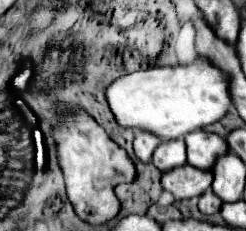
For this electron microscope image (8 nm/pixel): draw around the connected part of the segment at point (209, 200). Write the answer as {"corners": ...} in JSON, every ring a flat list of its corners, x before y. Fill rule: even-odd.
{"corners":[[208,189,202,197,200,197,200,203,198,203,198,209,202,211,202,213,206,213,206,215,214,215,214,213,218,213,220,211,220,205,222,205,222,201]]}

